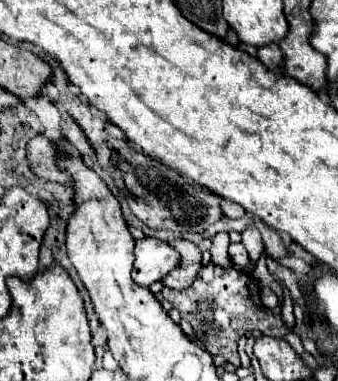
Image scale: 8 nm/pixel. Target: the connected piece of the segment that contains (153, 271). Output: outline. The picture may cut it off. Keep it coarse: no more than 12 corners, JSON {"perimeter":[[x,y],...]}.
{"perimeter":[[156,238],[136,242],[134,282],[150,286],[180,266],[180,254]]}

